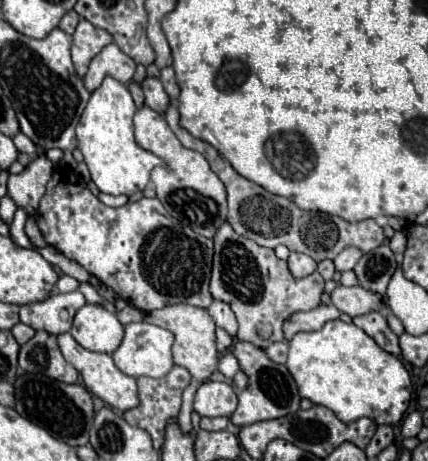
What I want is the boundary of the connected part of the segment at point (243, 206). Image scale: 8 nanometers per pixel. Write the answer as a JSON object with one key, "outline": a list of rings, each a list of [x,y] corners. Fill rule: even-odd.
{"outline":[[[168,104],[164,118],[166,118],[170,130],[176,134],[176,138],[186,148],[200,152],[210,162],[210,168],[216,172],[216,176],[224,182],[224,186],[228,190],[228,222],[234,228],[234,232],[238,232],[238,234],[242,234],[242,236],[246,236],[266,248],[276,248],[278,244],[284,244],[290,248],[290,252],[308,254],[316,262],[322,262],[326,258],[334,260],[348,246],[356,246],[362,252],[370,252],[384,242],[384,232],[374,220],[346,222],[338,216],[324,216],[318,212],[306,212],[306,210],[300,210],[292,200],[270,194],[268,190],[260,188],[258,184],[242,178],[220,152],[216,152],[208,142],[194,138],[190,132],[186,132],[178,124],[178,108],[174,104]]]}

